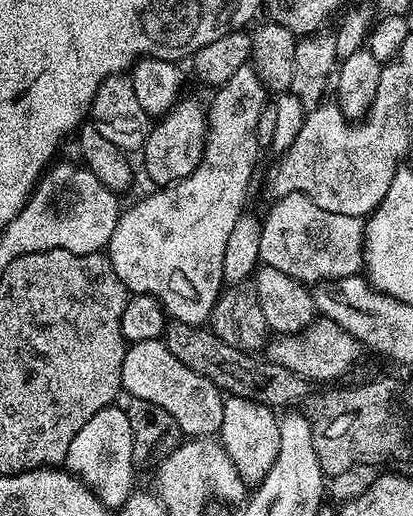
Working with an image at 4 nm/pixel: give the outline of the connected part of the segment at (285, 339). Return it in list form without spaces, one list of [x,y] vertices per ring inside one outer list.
[[[320,316],[312,321],[307,328],[299,333],[275,335],[266,342],[265,357],[273,364],[288,368],[308,382],[331,381],[334,377],[343,377],[359,361],[361,344],[349,331],[337,327],[328,317]]]

